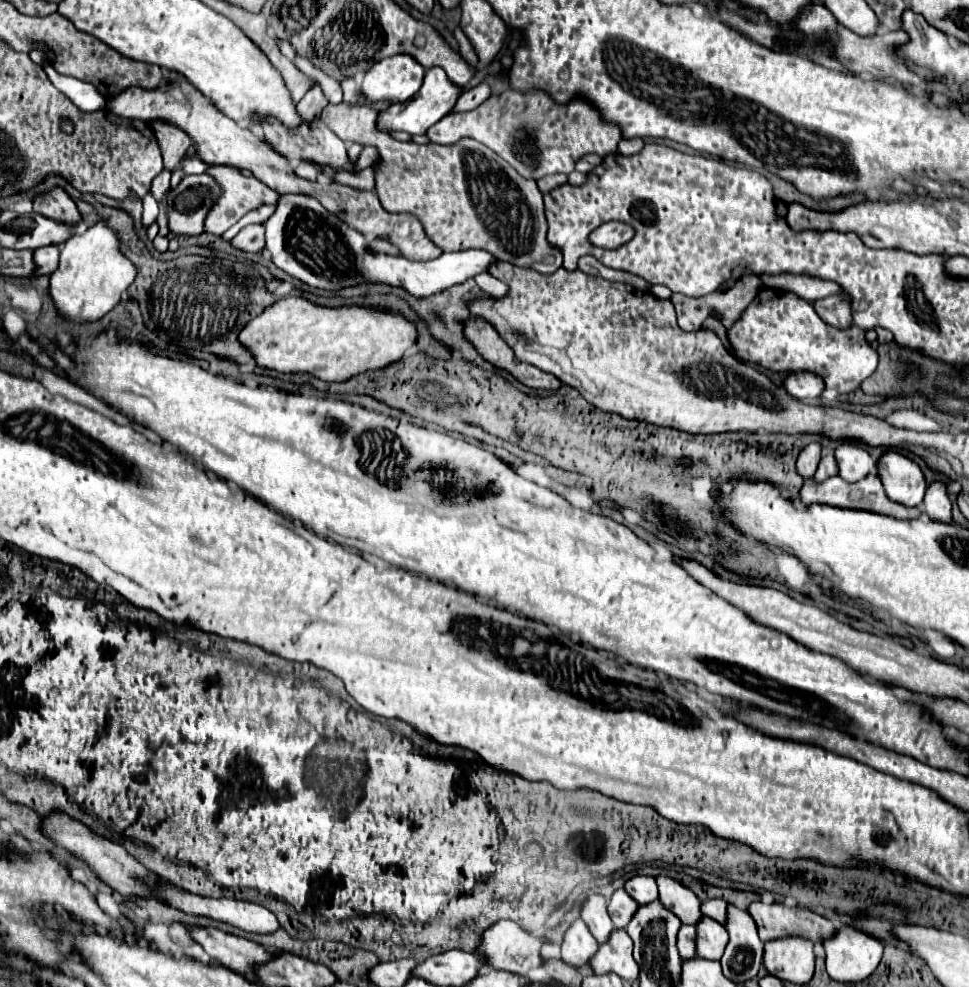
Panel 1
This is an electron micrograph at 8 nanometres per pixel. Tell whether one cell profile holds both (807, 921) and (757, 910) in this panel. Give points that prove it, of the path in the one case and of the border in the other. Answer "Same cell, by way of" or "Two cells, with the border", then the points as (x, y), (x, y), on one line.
Same cell, by way of (776, 921)

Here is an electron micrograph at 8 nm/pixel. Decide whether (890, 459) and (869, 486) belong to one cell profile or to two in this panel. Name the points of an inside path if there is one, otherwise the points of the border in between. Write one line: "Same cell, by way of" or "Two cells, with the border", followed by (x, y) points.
Two cells, with the border (877, 477), (881, 479), (882, 485), (885, 489), (885, 494), (888, 494), (889, 498), (892, 498), (895, 502), (900, 502), (905, 506), (923, 508)

